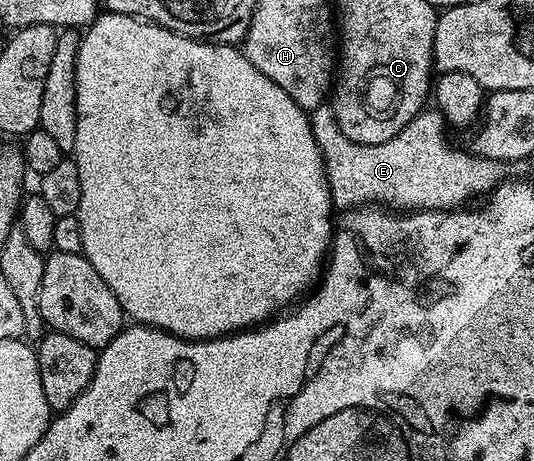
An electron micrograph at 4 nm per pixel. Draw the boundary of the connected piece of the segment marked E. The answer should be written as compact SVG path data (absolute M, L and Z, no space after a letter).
M324 104L310 111L311 131L313 140L317 140L319 151L323 157L323 167L327 173L327 183L331 189L331 201L340 211L353 210L357 206L382 204L387 208L394 208L399 212L413 210L446 210L459 208L470 200L474 194L486 195L504 181L504 163L494 162L488 158L480 158L474 152L466 154L463 150L451 146L447 139L448 123L438 108L425 108L393 140L385 140L385 144L357 144L349 140L337 128L335 113L330 105Z

